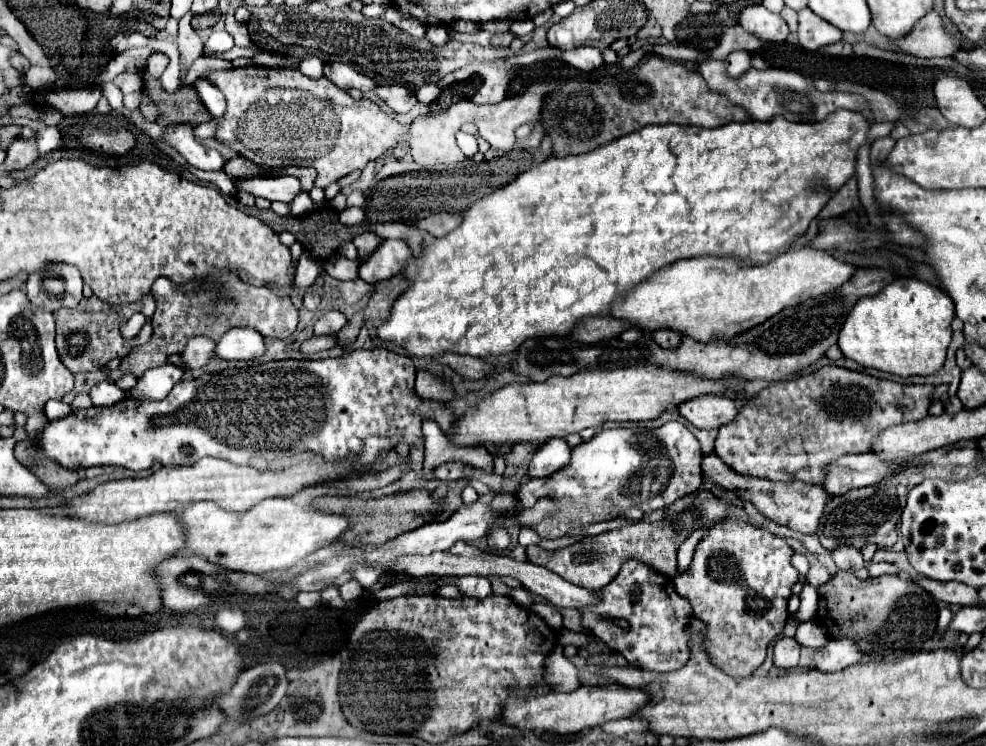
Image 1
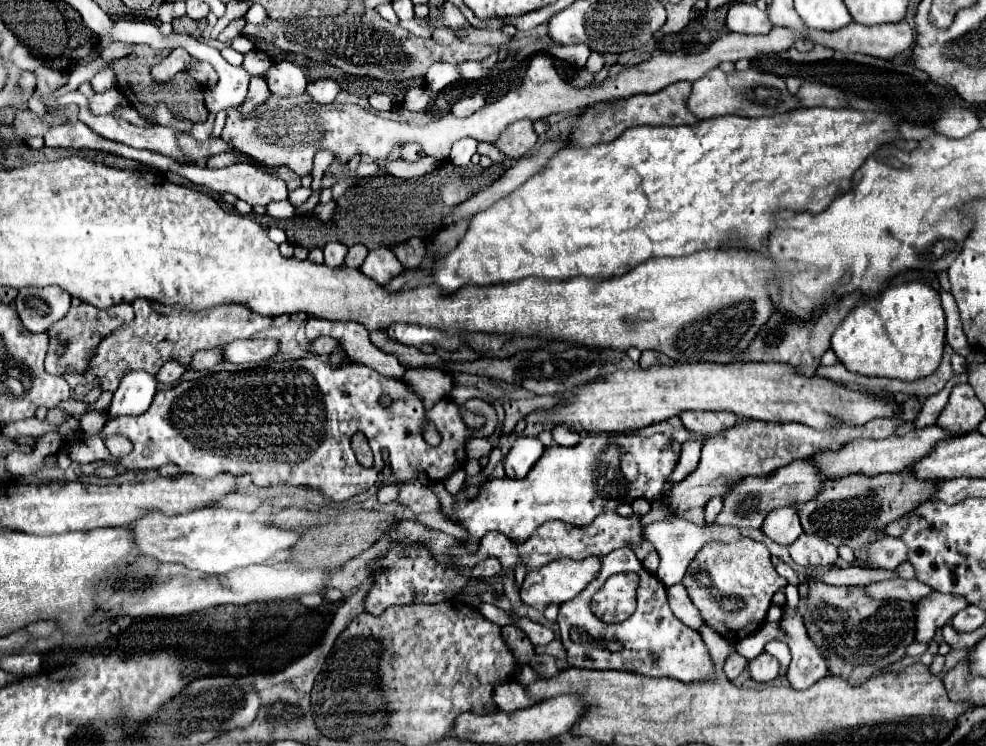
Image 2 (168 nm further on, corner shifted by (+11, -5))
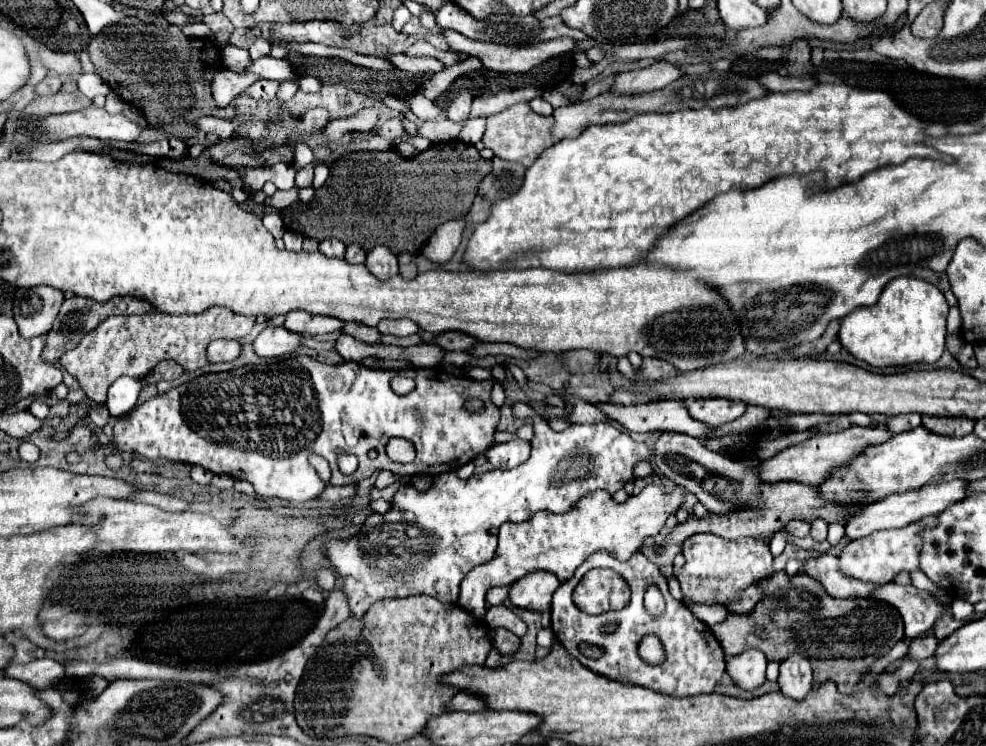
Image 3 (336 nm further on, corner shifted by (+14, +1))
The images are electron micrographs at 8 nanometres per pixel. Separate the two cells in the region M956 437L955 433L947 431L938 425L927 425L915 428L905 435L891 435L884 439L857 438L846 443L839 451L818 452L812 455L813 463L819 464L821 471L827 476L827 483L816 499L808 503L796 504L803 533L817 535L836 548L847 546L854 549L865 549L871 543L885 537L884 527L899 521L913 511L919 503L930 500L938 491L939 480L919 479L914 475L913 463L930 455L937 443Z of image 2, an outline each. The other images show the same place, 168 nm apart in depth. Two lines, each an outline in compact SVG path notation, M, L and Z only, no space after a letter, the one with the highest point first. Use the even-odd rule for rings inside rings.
M933 424L915 428L914 431L905 435L891 435L884 439L857 438L846 443L845 447L840 448L839 451L815 453L811 460L819 464L821 471L830 479L843 478L856 473L873 476L880 473L900 472L926 455L930 455L937 443L954 437L956 437L955 433Z
M911 466L900 472L873 476L856 473L838 479L827 478L824 489L816 499L793 507L798 510L803 533L817 535L836 548L865 549L885 537L884 527L907 516L919 503L930 500L938 491L939 482L919 479Z

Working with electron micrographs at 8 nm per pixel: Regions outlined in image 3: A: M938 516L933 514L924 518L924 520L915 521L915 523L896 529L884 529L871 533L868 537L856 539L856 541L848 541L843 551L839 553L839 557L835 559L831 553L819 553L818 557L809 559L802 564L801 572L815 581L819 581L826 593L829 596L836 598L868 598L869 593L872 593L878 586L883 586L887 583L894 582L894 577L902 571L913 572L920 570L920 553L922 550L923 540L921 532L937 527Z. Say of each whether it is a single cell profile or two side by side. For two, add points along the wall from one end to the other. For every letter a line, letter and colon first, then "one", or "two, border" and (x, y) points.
A: two, border (837, 559), (838, 568), (847, 576), (858, 578), (864, 582), (873, 582), (877, 586)

